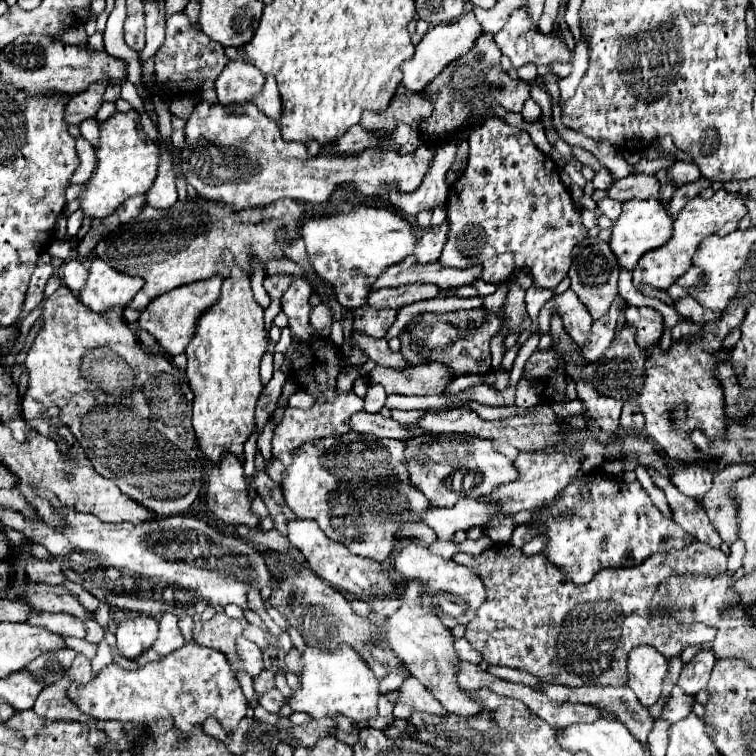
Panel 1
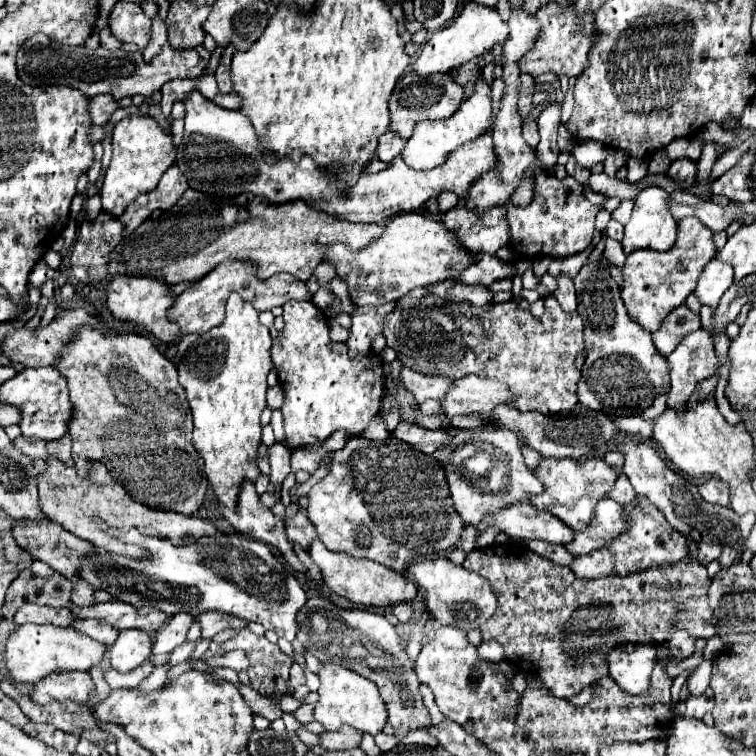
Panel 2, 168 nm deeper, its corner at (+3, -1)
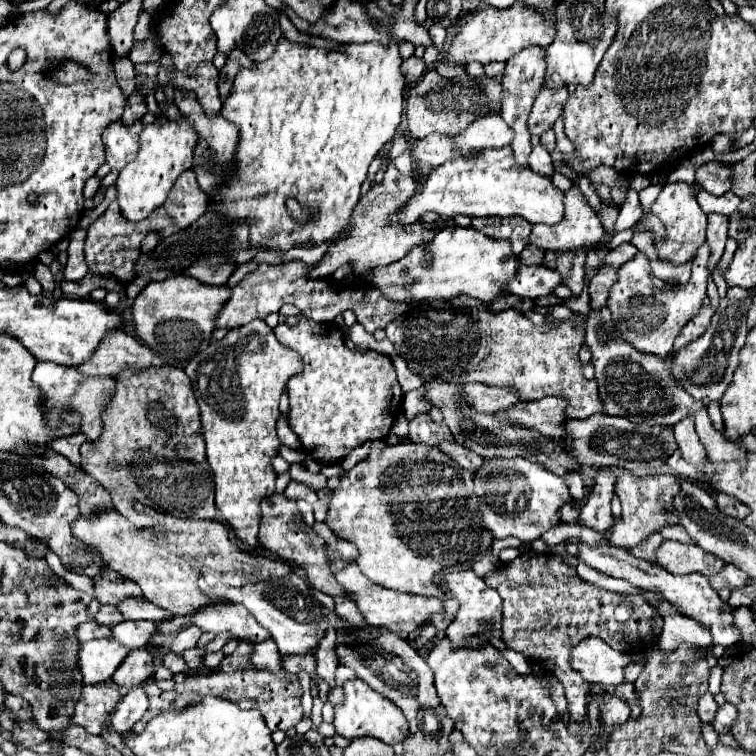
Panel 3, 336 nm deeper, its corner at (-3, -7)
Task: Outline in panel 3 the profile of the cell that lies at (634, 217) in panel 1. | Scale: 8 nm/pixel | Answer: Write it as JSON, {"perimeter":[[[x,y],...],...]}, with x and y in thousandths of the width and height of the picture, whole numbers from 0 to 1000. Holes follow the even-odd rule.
{"perimeter":[[[881,242],[868,269],[862,271],[860,282],[868,282],[868,287],[873,287],[873,292],[878,292],[884,303],[884,319],[873,319],[873,324],[865,324],[876,345],[886,345],[892,351],[910,348],[910,343],[915,343],[923,327],[934,319],[934,284],[921,266],[921,255],[923,250],[915,250],[907,242]]]}

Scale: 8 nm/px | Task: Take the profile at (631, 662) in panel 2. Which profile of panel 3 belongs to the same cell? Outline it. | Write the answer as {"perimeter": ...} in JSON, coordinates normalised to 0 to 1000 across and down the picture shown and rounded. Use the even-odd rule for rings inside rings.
{"perimeter":[[[775,843],[757,858],[754,880],[778,903],[820,906],[825,903],[825,882],[831,880],[831,866],[812,861],[794,843]]]}

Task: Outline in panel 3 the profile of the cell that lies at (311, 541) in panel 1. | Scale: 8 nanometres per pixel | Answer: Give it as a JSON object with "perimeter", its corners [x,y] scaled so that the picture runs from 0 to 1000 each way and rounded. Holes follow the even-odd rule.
{"perimeter":[[[471,745],[458,747],[444,766],[460,779],[460,784],[466,787],[466,792],[471,795],[471,800],[476,803],[479,813],[484,816],[484,821],[495,829],[505,829],[513,832],[519,837],[526,837],[532,843],[540,843],[545,835],[550,835],[556,827],[563,827],[569,821],[569,816],[574,811],[585,811],[585,795],[574,792],[574,790],[558,790],[558,787],[548,787],[548,784],[529,784],[529,782],[519,782],[511,779],[505,774],[492,771],[476,753]]]}

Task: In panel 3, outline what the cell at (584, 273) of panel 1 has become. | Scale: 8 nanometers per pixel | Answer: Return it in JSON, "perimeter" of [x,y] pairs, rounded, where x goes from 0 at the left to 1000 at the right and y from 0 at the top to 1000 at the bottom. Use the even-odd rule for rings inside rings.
{"perimeter":[[[804,406],[794,411],[780,411],[778,417],[778,438],[775,438],[775,454],[783,464],[783,483],[788,488],[788,507],[794,517],[794,528],[799,530],[799,541],[804,541],[804,549],[828,552],[841,560],[857,560],[857,562],[894,562],[897,557],[907,552],[918,552],[918,567],[926,578],[926,586],[934,594],[934,604],[942,612],[963,612],[974,610],[979,618],[987,618],[987,591],[971,589],[968,583],[960,583],[952,570],[944,567],[934,536],[929,530],[921,530],[905,515],[884,499],[884,478],[873,472],[862,472],[854,467],[844,467],[833,456],[825,456],[820,451],[820,443],[815,440],[812,430],[804,425],[807,414]]]}

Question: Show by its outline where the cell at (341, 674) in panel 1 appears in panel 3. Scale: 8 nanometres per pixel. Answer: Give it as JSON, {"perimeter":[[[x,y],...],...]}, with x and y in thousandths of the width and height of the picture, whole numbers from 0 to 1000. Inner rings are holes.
{"perimeter":[[[463,898],[455,903],[455,933],[444,935],[442,940],[444,940],[444,948],[442,948],[444,970],[458,978],[495,975],[495,978],[503,978],[503,980],[519,985],[524,980],[534,980],[542,972],[540,954],[532,946],[532,940],[516,925],[497,917],[479,898]]]}

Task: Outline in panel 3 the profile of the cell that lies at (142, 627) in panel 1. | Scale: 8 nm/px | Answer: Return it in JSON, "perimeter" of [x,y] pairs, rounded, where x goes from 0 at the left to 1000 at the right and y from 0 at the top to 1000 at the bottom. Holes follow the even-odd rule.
{"perimeter":[[[193,856],[177,858],[177,861],[172,861],[169,874],[164,874],[164,880],[159,880],[159,885],[153,885],[153,890],[148,893],[148,901],[159,909],[188,906],[204,893],[204,877],[201,874],[204,872]]]}

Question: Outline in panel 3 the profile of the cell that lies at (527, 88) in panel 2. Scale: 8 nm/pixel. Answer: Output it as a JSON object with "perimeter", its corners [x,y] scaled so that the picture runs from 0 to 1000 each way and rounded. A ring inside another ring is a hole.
{"perimeter":[[[717,115],[714,126],[706,134],[701,157],[698,157],[698,171],[704,179],[717,179],[725,173],[735,157],[741,155],[741,144],[746,142],[746,134],[751,131],[751,118],[728,118]]]}

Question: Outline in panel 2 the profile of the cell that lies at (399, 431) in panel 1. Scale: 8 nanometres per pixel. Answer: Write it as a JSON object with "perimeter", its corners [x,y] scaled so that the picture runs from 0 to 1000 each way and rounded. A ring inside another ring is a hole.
{"perimeter":[[[534,557],[526,560],[526,565],[516,573],[516,578],[529,581],[558,599],[571,599],[595,583],[595,575],[590,570],[569,570],[556,562],[534,560]]]}

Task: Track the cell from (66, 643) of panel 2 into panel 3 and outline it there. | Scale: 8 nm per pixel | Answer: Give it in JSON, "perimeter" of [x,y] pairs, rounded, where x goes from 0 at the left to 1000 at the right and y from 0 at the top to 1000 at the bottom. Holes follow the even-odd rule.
{"perimeter":[[[124,845],[106,853],[106,885],[111,903],[132,906],[146,901],[148,890],[172,864],[169,856],[151,845]]]}

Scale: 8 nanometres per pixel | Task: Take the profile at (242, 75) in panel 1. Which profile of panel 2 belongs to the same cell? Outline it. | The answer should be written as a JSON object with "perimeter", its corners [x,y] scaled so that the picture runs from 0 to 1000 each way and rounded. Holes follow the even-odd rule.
{"perimeter":[[[299,62],[296,70],[294,70],[294,78],[291,78],[291,86],[286,91],[286,107],[288,107],[288,118],[294,123],[304,123],[307,120],[307,104],[304,104],[304,81],[307,81],[307,73],[310,73],[310,62]]]}

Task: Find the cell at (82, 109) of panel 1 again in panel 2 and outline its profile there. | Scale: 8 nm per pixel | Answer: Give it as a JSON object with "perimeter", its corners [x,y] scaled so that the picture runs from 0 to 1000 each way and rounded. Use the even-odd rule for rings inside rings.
{"perimeter":[[[130,126],[116,131],[116,152],[122,157],[122,165],[138,165],[151,144],[156,144],[156,136],[146,126]]]}

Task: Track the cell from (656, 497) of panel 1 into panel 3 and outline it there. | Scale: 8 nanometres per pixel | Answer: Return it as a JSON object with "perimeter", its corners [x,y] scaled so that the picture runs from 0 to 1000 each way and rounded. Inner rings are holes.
{"perimeter":[[[767,721],[767,742],[772,742],[775,747],[807,761],[807,763],[817,763],[817,766],[828,766],[833,769],[839,776],[849,776],[857,782],[873,782],[889,800],[892,806],[897,806],[899,811],[915,816],[915,819],[934,827],[942,837],[943,853],[974,853],[981,845],[981,837],[971,829],[971,803],[958,798],[950,784],[939,776],[934,763],[926,761],[910,761],[910,763],[894,763],[889,758],[884,758],[876,750],[868,750],[852,739],[841,739],[839,734],[833,734],[831,729],[820,726],[820,724],[778,724],[778,721]]]}

